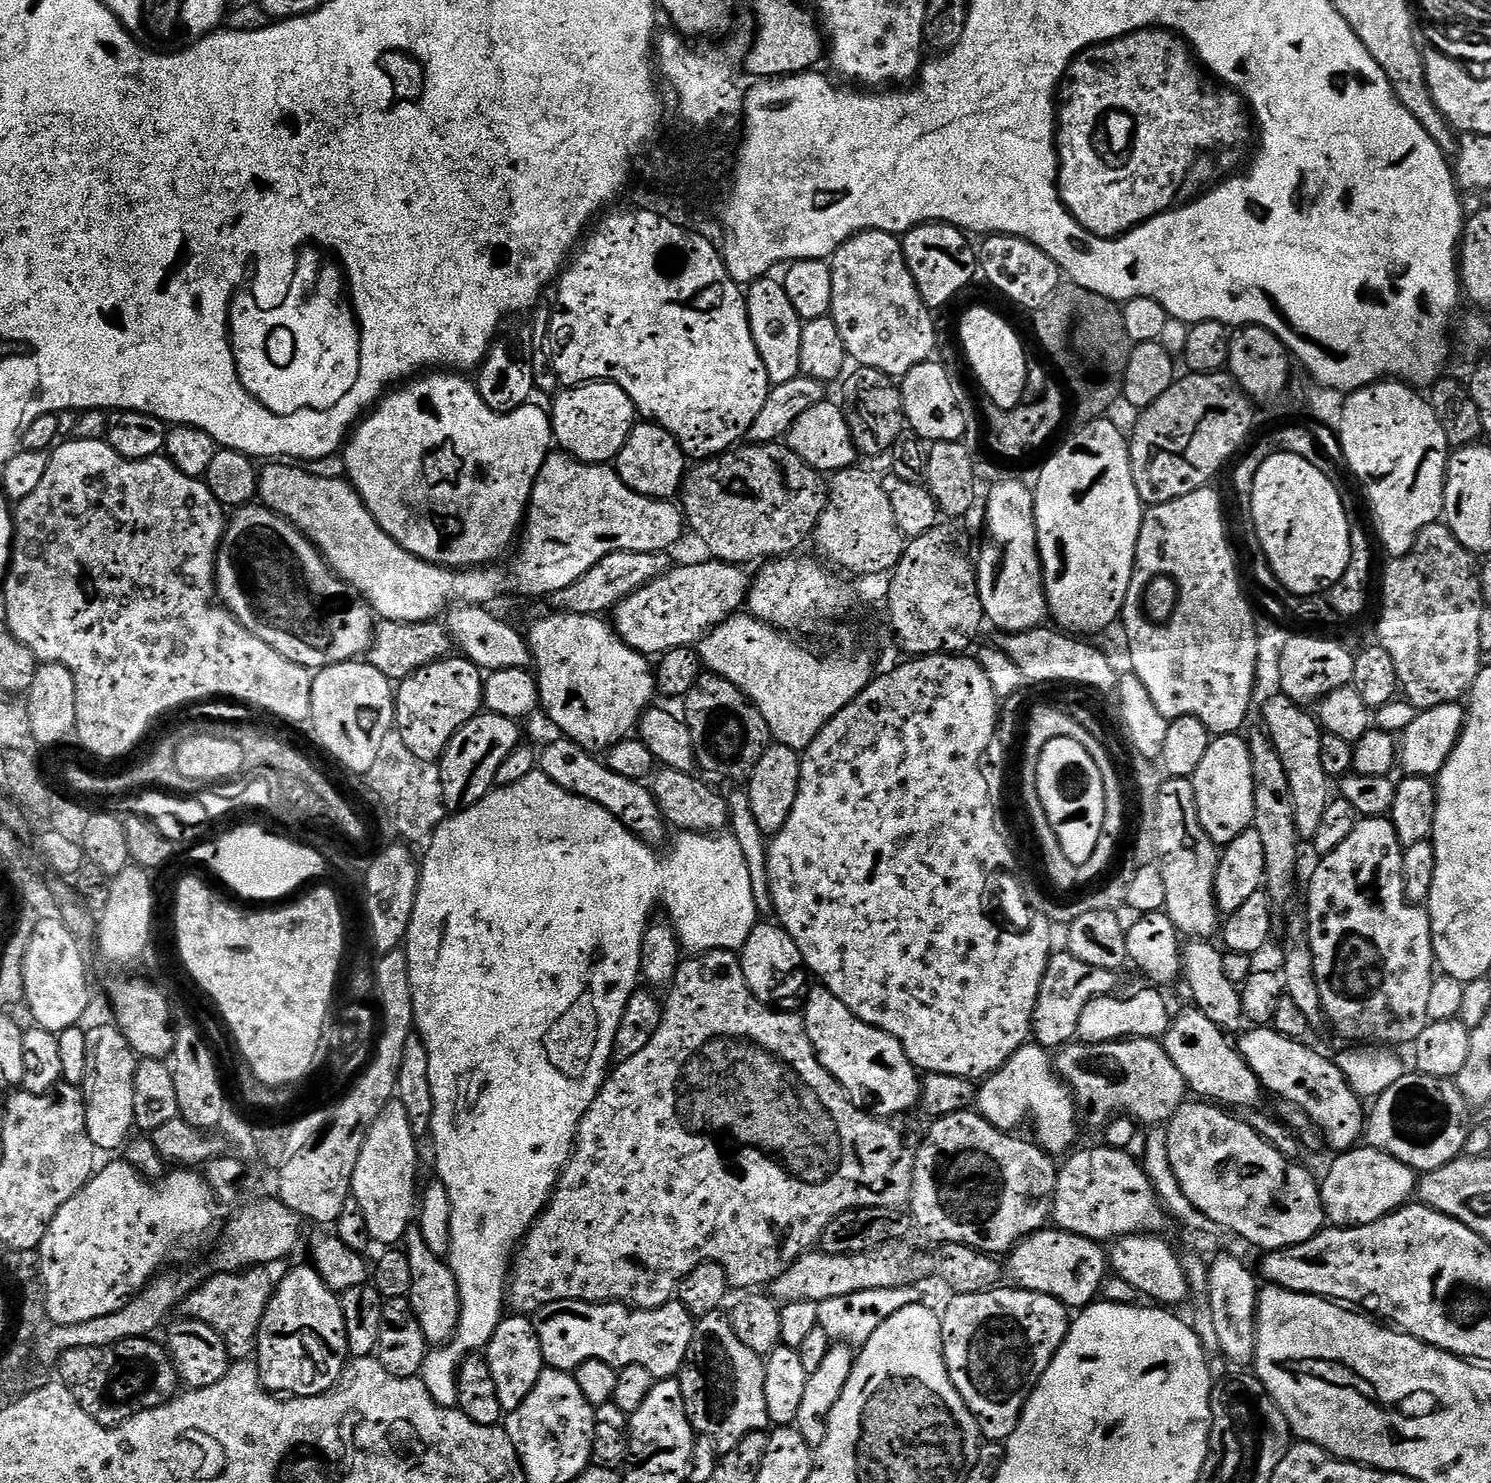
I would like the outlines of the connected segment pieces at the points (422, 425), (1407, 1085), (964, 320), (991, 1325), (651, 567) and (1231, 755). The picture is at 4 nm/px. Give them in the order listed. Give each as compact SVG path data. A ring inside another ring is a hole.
M424 374L395 390L389 391L380 403L353 427L342 449L344 468L348 471L346 473L347 479L362 498L364 505L370 510L370 514L378 522L378 526L382 530L386 530L386 534L390 534L390 538L394 538L394 542L398 542L398 546L402 546L410 554L414 554L431 564L439 564L457 570L491 565L493 562L499 561L496 559L508 547L510 547L509 549L513 547L526 519L528 499L532 496L532 487L542 470L544 459L554 444L551 415L545 409L543 412L536 405L536 402L524 404L513 412L495 412L490 410L490 406L486 406L486 402L482 402L475 383L471 379L467 380L464 376L467 375Z
M1412 1070L1398 1078L1398 1082L1390 1086L1390 1090L1375 1097L1373 1104L1376 1105L1373 1108L1371 1105L1366 1116L1367 1147L1376 1148L1398 1158L1398 1162L1410 1166L1417 1174L1438 1170L1438 1166L1446 1166L1446 1162L1456 1160L1462 1155L1470 1129L1470 1121L1468 1122L1470 1105L1468 1099L1458 1090L1455 1079L1427 1076Z
M972 308L960 320L960 340L964 343L964 352L968 355L968 364L976 375L978 383L991 403L1000 408L1017 408L1025 399L1024 387L1028 384L1028 356L1024 353L1024 344L1020 336L999 316L988 308Z
M1011 1287L953 1295L940 1322L948 1373L988 1442L1011 1438L1030 1394L1068 1337L1070 1312L1065 1305L1052 1296Z
M618 550L614 554L606 554L582 578L574 578L570 586L553 592L550 597L551 606L557 612L569 612L570 614L582 614L583 616L603 617L611 613L630 594L642 590L654 578L658 578L670 567L668 552L639 552L638 550Z
M1243 735L1218 736L1206 750L1198 770L1190 778L1198 806L1202 830L1210 834L1217 846L1234 842L1238 834L1252 827L1254 818L1254 768L1250 766L1250 752Z

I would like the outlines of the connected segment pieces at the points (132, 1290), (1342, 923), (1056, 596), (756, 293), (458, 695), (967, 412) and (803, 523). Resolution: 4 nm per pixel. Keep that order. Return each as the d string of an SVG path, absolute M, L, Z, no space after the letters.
M120 1158L103 1168L93 1172L86 1186L54 1214L38 1249L46 1316L52 1324L90 1322L90 1318L114 1314L167 1265L164 1263L172 1252L198 1247L216 1224L218 1200L199 1171L172 1170L159 1182L153 1182Z
M1370 816L1357 819L1354 830L1350 830L1350 838L1338 846L1329 856L1319 861L1320 865L1312 872L1312 881L1308 884L1308 941L1314 954L1314 974L1318 978L1318 994L1322 998L1324 1015L1327 1023L1333 1024L1344 1036L1349 1036L1352 1042L1375 1042L1380 1046L1397 1046L1396 1044L1415 1045L1418 1034L1426 1030L1430 1023L1428 1011L1432 1008L1432 968L1434 972L1434 957L1432 954L1432 923L1428 917L1427 907L1411 904L1404 893L1404 855L1405 849L1400 843L1391 819L1382 816Z
M1101 418L1083 425L1048 461L1040 472L1040 477L1034 483L1034 495L1036 497L1036 537L1038 538L1038 550L1040 551L1040 565L1044 571L1044 593L1048 599L1048 615L1055 627L1069 634L1088 634L1095 632L1100 634L1104 628L1110 626L1115 620L1121 619L1126 594L1130 590L1130 578L1136 569L1136 547L1138 546L1138 534L1142 530L1146 505L1140 501L1138 490L1134 486L1134 474L1130 470L1130 454L1128 453L1128 440L1120 433L1120 428L1109 418Z
M771 275L761 276L746 288L750 334L754 338L754 346L758 346L758 358L762 358L762 366L766 366L769 385L790 382L790 378L800 375L804 329L804 321L798 310L794 310L783 283L772 279Z
M449 658L439 660L430 666L426 666L407 676L405 680L399 681L395 689L395 725L394 731L402 734L402 742L406 742L406 747L412 751L417 758L422 758L422 762L437 763L450 738L466 722L470 722L474 717L481 715L484 708L484 676L481 669L463 658Z
M929 362L914 366L914 370L907 372L899 381L907 427L929 442L963 441L964 435L968 432L968 423L972 420L972 408L968 405L963 390L956 388L951 374L942 365L936 363Z
M782 442L744 444L719 456L699 461L695 467L693 472L691 469L685 475L678 500L687 527L704 543L708 551L705 553L724 564L744 566L746 562L782 558L799 551L806 535L809 537L815 531L817 520L825 509L829 490L827 479Z

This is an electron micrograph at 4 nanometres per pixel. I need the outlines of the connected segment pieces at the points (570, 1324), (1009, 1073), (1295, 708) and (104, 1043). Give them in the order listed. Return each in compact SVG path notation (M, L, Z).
M559 1300L547 1304L534 1313L538 1342L542 1346L545 1365L563 1372L575 1373L582 1362L606 1362L617 1370L626 1366L646 1366L657 1378L672 1378L684 1366L684 1359L692 1341L694 1318L678 1302L663 1304L661 1308L633 1308L619 1302L588 1304L584 1300Z
M1035 1042L1023 1044L995 1074L984 1077L976 1090L975 1107L984 1120L994 1125L999 1132L1011 1133L1019 1124L1026 1123L1029 1116L1032 1119L1032 1128L1036 1131L1035 1143L1056 1158L1073 1151L1072 1143L1075 1142L1080 1128L1082 1129L1082 1121L1077 1113L1076 1100L1072 1096L1071 1088L1056 1075L1049 1049Z
M1275 694L1264 704L1263 731L1272 739L1272 744L1278 752L1278 758L1282 758L1282 766L1286 766L1286 774L1290 782L1290 794L1294 794L1294 818L1296 829L1301 841L1311 842L1314 833L1318 831L1318 825L1323 812L1330 799L1328 783L1330 777L1323 772L1321 755L1319 754L1319 742L1322 729L1317 717L1312 716L1307 707L1295 704L1289 696Z
M115 1023L96 1024L86 1031L86 1074L82 1091L84 1109L86 1110L86 1130L90 1134L90 1142L101 1152L112 1152L115 1148L123 1149L134 1132L134 1070L138 1063L136 1051L122 1034Z

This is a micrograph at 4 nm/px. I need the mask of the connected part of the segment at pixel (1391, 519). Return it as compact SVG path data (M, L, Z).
M1388 378L1383 382L1368 384L1357 392L1347 393L1344 397L1346 407L1342 413L1342 426L1338 429L1344 460L1349 470L1360 479L1368 495L1380 544L1392 558L1411 552L1420 531L1437 523L1444 515L1444 483L1450 449L1431 403L1416 392L1419 391L1415 387Z

